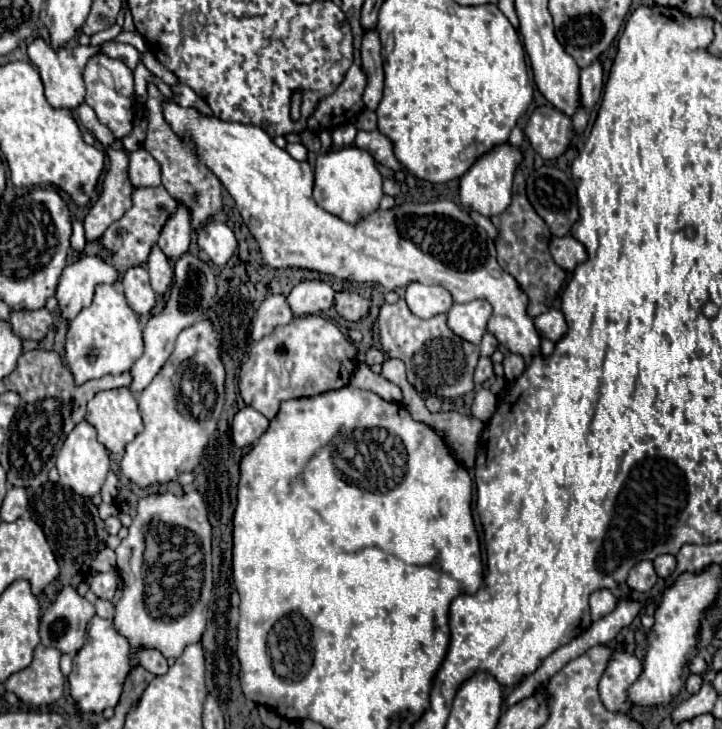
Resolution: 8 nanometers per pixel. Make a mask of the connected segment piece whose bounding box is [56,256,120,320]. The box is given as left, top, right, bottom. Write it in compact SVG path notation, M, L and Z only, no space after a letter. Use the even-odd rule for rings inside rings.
M82 256L78 262L68 264L58 280L58 306L62 318L74 318L82 308L90 306L96 284L114 284L120 278L116 268L102 256Z

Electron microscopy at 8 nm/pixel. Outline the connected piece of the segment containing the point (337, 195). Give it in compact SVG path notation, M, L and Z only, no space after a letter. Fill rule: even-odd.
M350 146L332 154L318 154L314 168L314 200L326 212L342 218L348 224L356 224L364 216L378 210L382 196L382 174L366 150Z

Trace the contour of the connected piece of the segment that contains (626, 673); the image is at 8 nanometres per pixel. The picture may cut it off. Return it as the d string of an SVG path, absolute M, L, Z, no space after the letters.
M616 650L598 682L600 700L612 712L626 712L630 702L626 700L626 690L642 674L642 662L634 654Z

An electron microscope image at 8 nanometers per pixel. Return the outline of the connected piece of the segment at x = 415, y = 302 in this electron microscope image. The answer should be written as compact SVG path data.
M412 282L406 288L406 302L408 308L420 316L420 318L432 318L436 314L448 312L450 306L454 304L452 294L438 284L420 284L420 282Z

